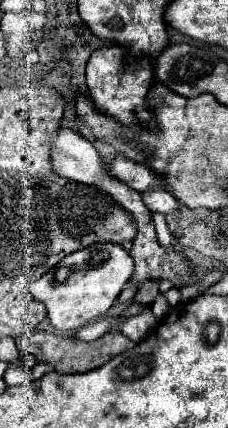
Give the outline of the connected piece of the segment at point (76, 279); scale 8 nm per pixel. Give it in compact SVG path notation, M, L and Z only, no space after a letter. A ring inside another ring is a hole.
M96 243L64 257L54 269L30 283L30 295L46 305L50 323L60 331L80 329L88 321L102 317L116 301L134 271L134 261L128 251L116 243Z

